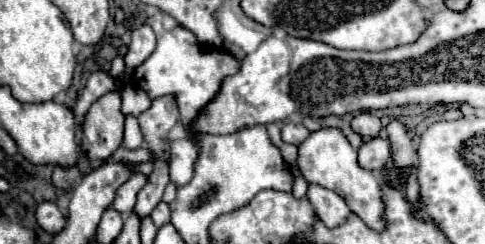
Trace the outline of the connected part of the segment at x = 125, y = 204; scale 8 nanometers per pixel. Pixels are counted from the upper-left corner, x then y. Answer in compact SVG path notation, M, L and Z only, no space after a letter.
M134 173L128 181L124 181L118 191L116 191L116 197L114 197L114 203L112 207L120 213L130 213L136 205L136 193L144 187L146 183L146 175L142 173Z

